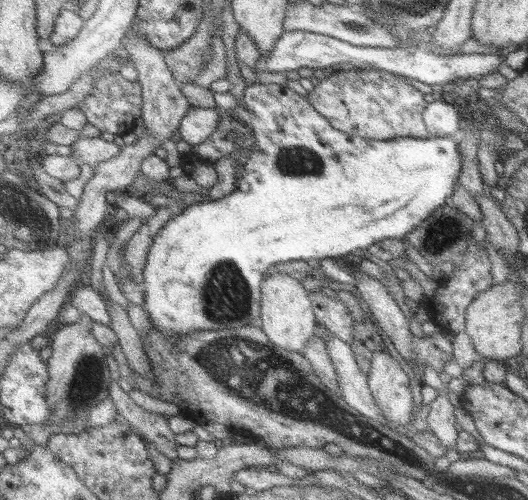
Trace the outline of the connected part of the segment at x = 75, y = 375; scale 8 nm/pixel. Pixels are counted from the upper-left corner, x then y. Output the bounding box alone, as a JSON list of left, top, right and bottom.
[22,314,112,445]

